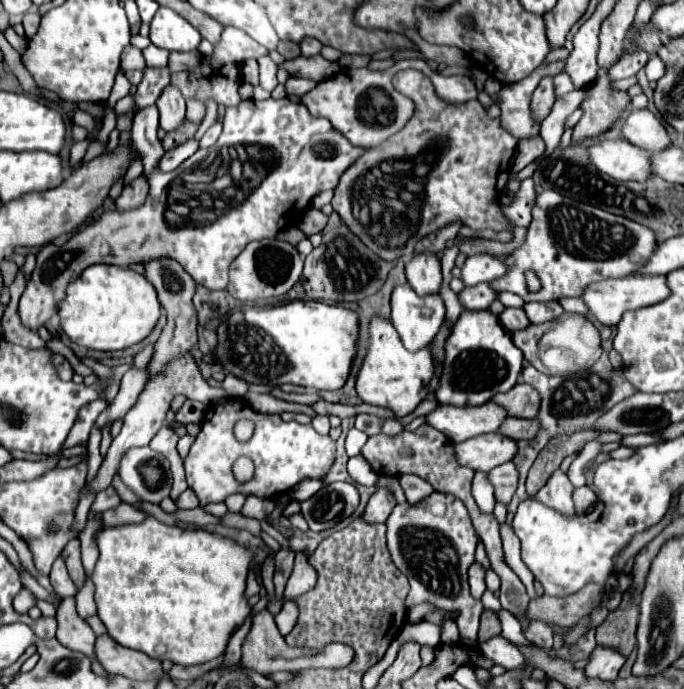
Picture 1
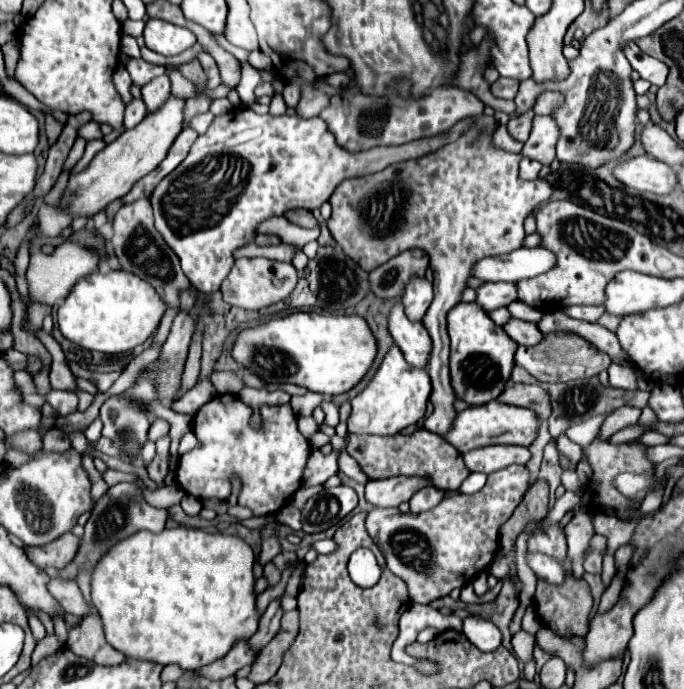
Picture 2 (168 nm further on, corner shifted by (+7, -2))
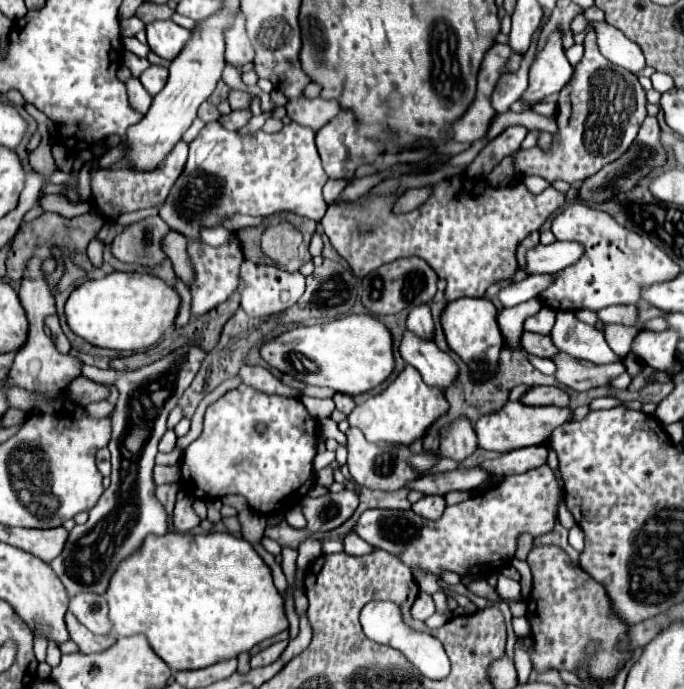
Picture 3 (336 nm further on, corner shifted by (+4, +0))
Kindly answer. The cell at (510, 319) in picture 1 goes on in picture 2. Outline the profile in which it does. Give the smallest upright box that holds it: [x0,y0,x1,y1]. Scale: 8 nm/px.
[504,318,542,346]

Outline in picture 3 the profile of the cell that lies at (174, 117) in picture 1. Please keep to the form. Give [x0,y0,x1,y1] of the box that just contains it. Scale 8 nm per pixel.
[139,66,167,96]

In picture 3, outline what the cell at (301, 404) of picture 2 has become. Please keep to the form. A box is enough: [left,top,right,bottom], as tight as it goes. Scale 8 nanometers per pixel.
[333,394,355,416]

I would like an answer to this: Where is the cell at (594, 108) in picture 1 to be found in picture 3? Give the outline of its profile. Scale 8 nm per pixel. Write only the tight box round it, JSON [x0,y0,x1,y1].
[513,30,647,184]

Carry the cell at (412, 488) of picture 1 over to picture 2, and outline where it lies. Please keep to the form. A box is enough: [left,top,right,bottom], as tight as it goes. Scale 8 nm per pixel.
[410,486,444,514]

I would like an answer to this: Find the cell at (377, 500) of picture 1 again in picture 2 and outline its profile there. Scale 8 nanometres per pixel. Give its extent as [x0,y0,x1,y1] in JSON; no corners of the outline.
[366,476,428,508]

